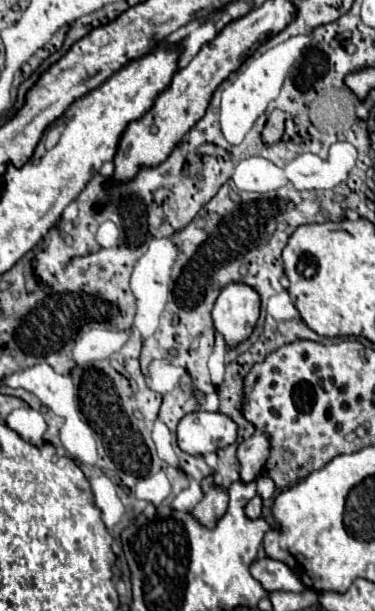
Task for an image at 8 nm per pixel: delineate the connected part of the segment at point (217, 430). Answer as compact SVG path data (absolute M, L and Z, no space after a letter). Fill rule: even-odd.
M191 412L177 426L179 448L191 456L215 452L237 438L237 424L221 412Z

